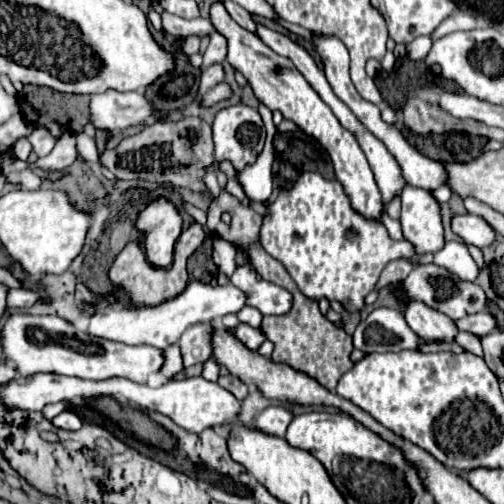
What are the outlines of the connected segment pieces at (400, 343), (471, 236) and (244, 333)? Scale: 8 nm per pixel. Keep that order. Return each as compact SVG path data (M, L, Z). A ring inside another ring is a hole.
M375 308L365 320L359 322L353 344L355 348L371 352L399 352L399 350L421 350L423 344L435 342L415 334L403 314L395 308Z
M473 214L455 216L453 232L461 236L465 244L473 244L477 248L487 248L495 244L495 230L481 216L473 216Z
M239 324L239 326L235 326L235 328L227 330L227 332L233 334L233 336L235 336L241 344L245 344L249 350L257 350L257 348L261 346L261 342L265 340L263 332L251 328L251 326L247 326L247 324Z

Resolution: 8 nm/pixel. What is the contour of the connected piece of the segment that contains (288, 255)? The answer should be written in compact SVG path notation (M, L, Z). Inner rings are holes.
M303 172L295 188L281 190L277 194L275 202L269 206L269 212L263 216L261 244L273 258L283 262L305 296L313 300L323 296L327 300L337 300L351 312L365 308L363 298L373 290L381 270L389 264L389 260L413 258L415 254L415 246L409 240L395 242L389 238L383 224L371 224L371 220L363 220L363 216L351 208L343 186L337 180L325 180L319 172Z

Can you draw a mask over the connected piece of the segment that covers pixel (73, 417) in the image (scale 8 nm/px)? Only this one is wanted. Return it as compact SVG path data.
M65 410L65 412L61 412L59 416L55 416L55 418L53 418L53 424L55 424L57 428L63 428L63 430L79 430L79 428L83 426L81 418L79 418L75 412L71 412L71 410Z

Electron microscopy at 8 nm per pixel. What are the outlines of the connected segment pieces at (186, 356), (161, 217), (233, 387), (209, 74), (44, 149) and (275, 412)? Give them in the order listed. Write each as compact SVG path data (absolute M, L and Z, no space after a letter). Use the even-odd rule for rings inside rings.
M199 322L193 324L179 340L179 348L181 348L181 356L183 356L183 364L185 366L193 366L199 362L209 360L211 356L211 338L213 338L215 326L213 322Z
M155 200L137 218L143 236L145 256L155 268L169 268L173 262L173 246L181 234L179 210L167 200Z
M227 374L227 376L221 376L219 378L219 384L225 388L225 390L229 390L237 400L243 400L245 396L247 396L247 392L249 392L249 386L245 384L245 382L241 382L237 376L233 376L233 374Z
M213 64L207 70L203 70L201 74L201 86L199 86L199 94L207 92L207 88L213 88L217 82L221 82L225 78L225 70L221 64Z
M33 130L33 134L29 136L29 142L37 156L47 156L55 146L55 138L47 130Z
M269 406L261 412L261 416L253 422L255 428L273 434L273 436L285 436L287 426L293 420L293 412L285 406Z

